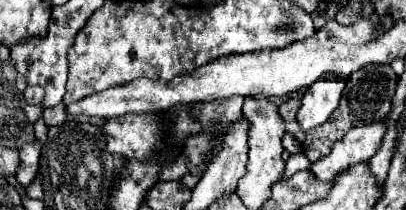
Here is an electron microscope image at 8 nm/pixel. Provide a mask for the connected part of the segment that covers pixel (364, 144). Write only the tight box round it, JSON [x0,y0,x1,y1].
[310,119,388,181]

